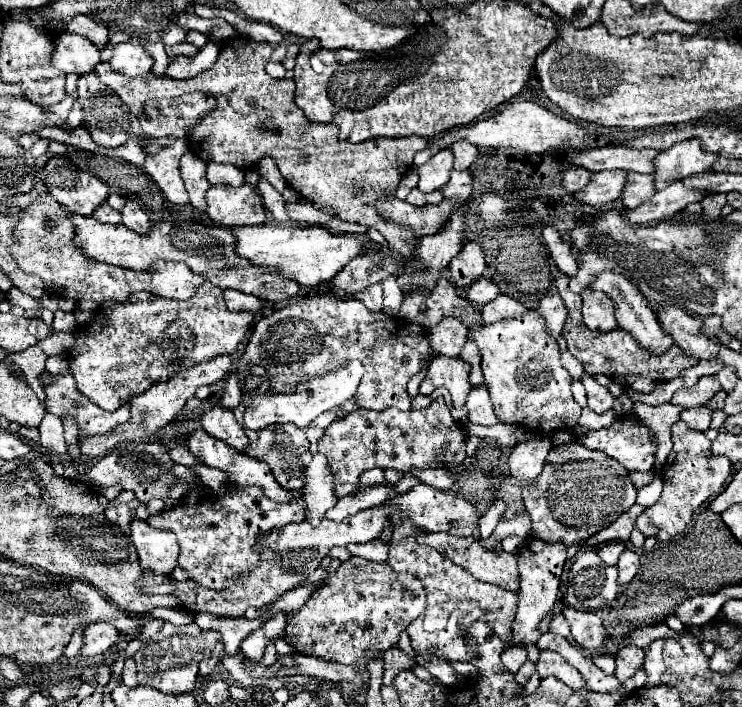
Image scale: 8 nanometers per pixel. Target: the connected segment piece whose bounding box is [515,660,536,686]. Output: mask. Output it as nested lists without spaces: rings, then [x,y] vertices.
[[[527,661],[515,674],[515,679],[517,683],[524,686],[530,677],[536,672],[535,663],[532,661]]]

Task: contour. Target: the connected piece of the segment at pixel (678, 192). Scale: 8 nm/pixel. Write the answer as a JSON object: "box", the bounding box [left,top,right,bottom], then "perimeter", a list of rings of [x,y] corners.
{"box":[625,181,701,225],"perimeter":[[[675,181],[663,191],[657,191],[651,199],[643,201],[637,209],[625,209],[627,221],[631,225],[643,225],[651,221],[667,221],[675,213],[683,211],[689,203],[701,201],[701,193],[693,193],[693,189],[683,189],[681,181]]]}

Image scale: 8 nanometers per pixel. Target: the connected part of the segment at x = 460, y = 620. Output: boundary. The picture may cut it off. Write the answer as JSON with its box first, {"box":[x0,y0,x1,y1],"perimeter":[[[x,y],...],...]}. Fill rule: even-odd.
{"box":[387,519,517,663],"perimeter":[[[407,519],[401,521],[397,529],[393,529],[391,557],[387,561],[393,569],[415,575],[427,591],[427,601],[429,601],[427,609],[423,611],[423,615],[411,621],[411,629],[407,627],[413,649],[431,651],[445,661],[471,663],[475,659],[475,653],[467,649],[463,629],[467,629],[467,625],[475,623],[477,619],[487,621],[495,629],[495,635],[499,635],[509,645],[511,621],[515,619],[515,611],[517,611],[517,593],[507,593],[497,585],[475,581],[471,573],[467,573],[465,569],[459,569],[459,565],[451,565],[451,561],[443,557],[443,553],[435,553],[435,549],[427,549],[427,545],[415,545],[413,541],[415,537],[411,537],[411,533],[419,533],[419,531],[421,529],[411,525]]]}

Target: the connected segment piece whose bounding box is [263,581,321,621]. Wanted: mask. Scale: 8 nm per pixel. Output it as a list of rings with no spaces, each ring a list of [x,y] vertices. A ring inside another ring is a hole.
[[[321,581],[317,583],[309,583],[309,585],[301,585],[299,589],[293,589],[291,593],[285,593],[283,597],[279,597],[277,603],[273,603],[273,607],[269,611],[263,613],[263,621],[267,621],[275,611],[285,611],[285,613],[295,613],[295,609],[303,607],[305,601],[315,593],[315,589],[321,585]]]

